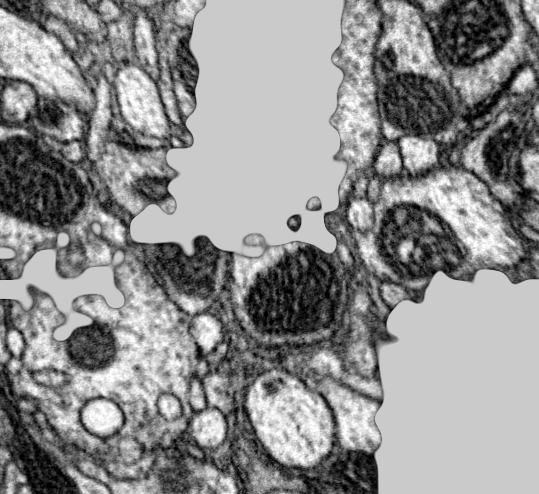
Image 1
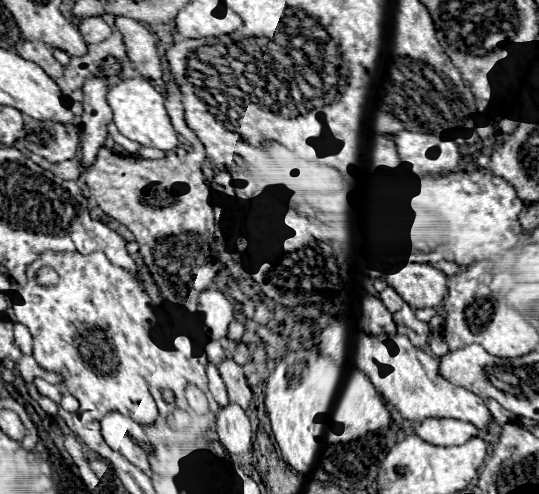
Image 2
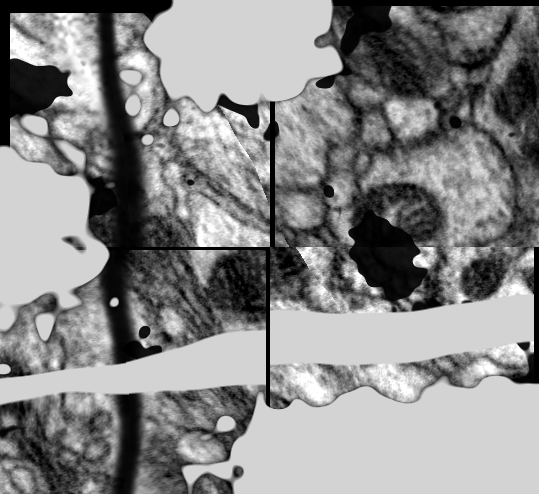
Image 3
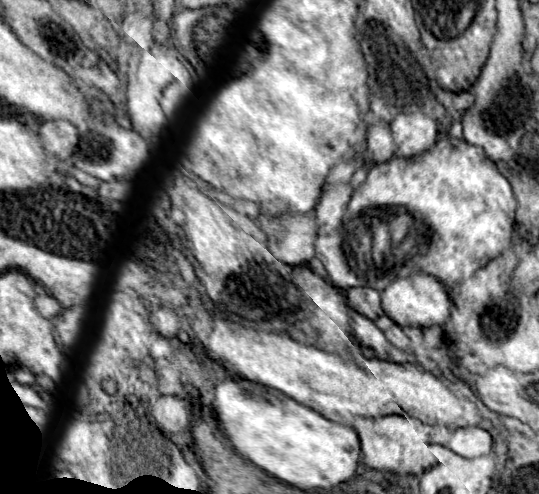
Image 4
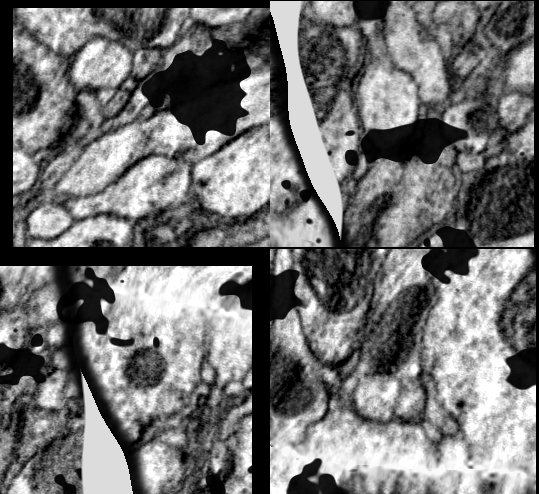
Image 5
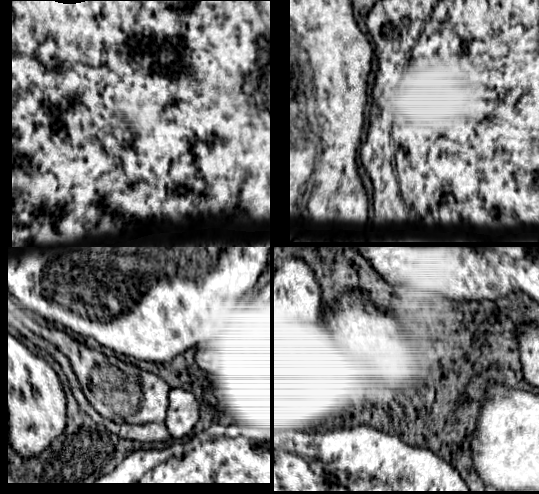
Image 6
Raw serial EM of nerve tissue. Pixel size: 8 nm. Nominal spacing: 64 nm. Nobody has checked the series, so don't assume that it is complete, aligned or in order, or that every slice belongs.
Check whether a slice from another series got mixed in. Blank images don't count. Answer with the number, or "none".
6

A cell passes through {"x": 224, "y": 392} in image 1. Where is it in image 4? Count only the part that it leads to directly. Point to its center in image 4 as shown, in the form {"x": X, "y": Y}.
{"x": 169, "y": 375}

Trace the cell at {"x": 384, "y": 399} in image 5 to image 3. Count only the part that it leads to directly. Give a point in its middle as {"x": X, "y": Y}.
{"x": 412, "y": 120}

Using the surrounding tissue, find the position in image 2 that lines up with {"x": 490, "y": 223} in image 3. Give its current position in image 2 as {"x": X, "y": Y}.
{"x": 491, "y": 245}

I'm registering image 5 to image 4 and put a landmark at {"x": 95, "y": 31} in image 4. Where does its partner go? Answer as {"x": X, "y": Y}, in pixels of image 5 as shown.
{"x": 474, "y": 13}

